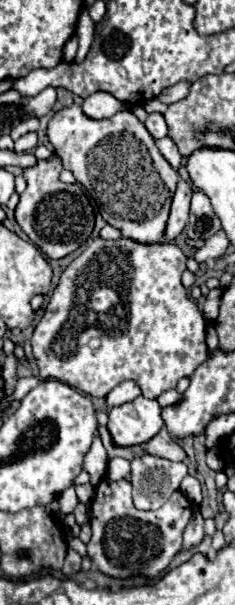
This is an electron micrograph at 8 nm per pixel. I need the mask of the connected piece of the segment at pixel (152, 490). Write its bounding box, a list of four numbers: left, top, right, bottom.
[131,454,187,510]

